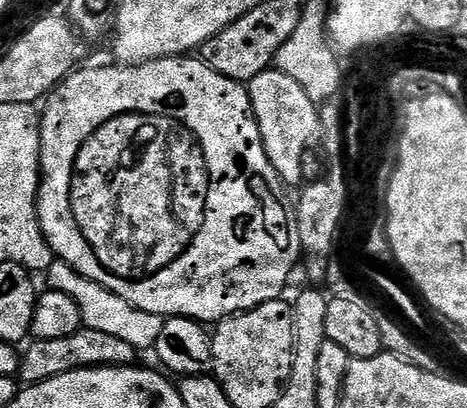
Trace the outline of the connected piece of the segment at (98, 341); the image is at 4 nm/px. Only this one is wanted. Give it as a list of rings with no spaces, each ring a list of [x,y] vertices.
[[[83,326],[70,334],[70,338],[33,339],[28,346],[28,349],[23,349],[20,357],[18,373],[19,383],[24,386],[58,378],[58,374],[73,372],[76,368],[126,368],[135,365],[138,359],[134,346],[113,338],[111,334],[102,334],[102,330]]]

